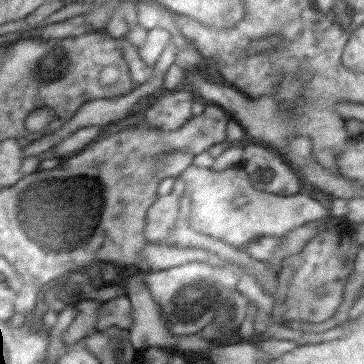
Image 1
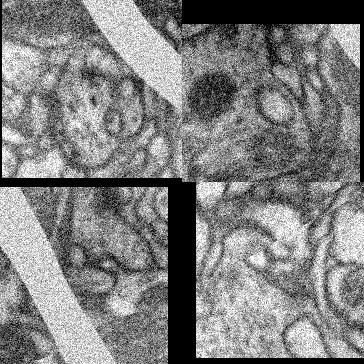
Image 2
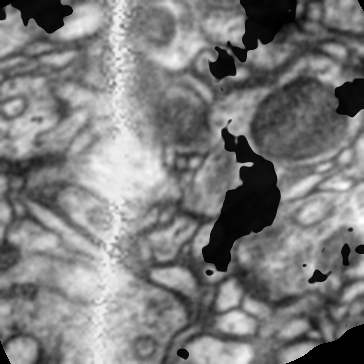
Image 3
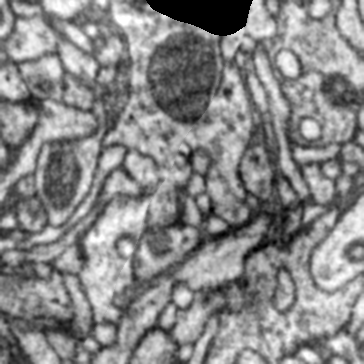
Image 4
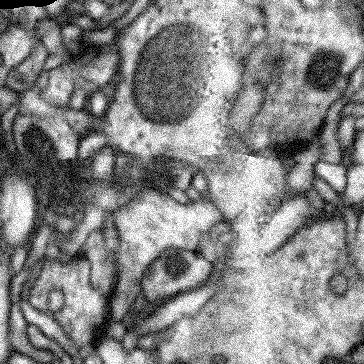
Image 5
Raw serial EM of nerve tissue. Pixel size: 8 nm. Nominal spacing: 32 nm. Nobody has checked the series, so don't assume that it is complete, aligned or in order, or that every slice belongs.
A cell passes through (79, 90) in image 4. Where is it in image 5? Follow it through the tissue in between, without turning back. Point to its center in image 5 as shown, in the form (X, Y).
(96, 67)

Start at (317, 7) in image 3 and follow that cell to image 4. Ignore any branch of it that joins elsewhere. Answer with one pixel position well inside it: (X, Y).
(175, 111)

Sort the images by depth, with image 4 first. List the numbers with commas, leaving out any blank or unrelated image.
4, 1, 5, 3, 2

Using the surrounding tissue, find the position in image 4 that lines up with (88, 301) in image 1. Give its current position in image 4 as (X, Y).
(95, 72)

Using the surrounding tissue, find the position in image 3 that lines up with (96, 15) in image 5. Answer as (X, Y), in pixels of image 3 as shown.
(310, 16)

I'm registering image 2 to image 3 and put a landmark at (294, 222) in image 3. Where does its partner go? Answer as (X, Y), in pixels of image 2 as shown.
(279, 124)

